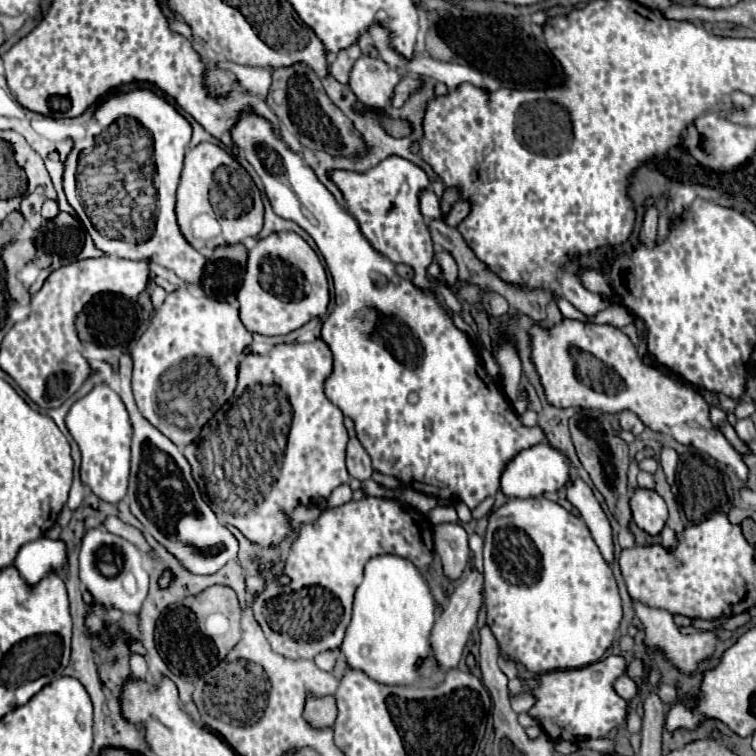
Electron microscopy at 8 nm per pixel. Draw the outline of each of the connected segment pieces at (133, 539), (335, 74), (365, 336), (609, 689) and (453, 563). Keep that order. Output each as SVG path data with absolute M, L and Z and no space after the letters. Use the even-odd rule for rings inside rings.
M107 517L107 519L103 521L103 527L105 527L109 533L115 533L115 535L127 539L129 543L133 543L135 547L139 547L141 553L149 553L149 545L147 545L145 537L141 535L141 531L137 531L135 527L123 523L119 517Z
M353 45L351 49L339 51L339 53L335 55L335 61L331 63L331 69L329 69L331 77L337 79L341 85L347 85L347 81L349 81L349 71L351 71L353 63L355 63L359 57L361 57L361 51L359 51L357 45Z
M243 111L237 119L237 123L231 127L231 139L233 143L241 149L243 157L255 167L257 175L261 177L263 185L265 185L265 193L267 193L267 199L271 201L273 205L273 211L283 217L283 219L289 219L289 221L295 221L301 229L305 229L313 241L317 243L329 271L331 271L331 277L333 277L333 283L335 283L335 309L333 313L327 317L327 321L323 323L323 329L321 329L321 337L323 341L327 341L327 345L331 347L333 351L333 357L335 357L335 373L331 373L331 377L327 379L327 385L325 385L325 393L329 397L329 401L333 405L337 405L343 415L351 417L355 421L355 431L357 431L357 437L361 441L361 445L367 449L371 461L373 461L373 469L379 471L379 473L385 473L385 475L391 475L395 479L401 481L401 485L405 487L411 487L415 491L421 491L421 493L427 493L427 495L433 495L433 497L441 497L441 499L461 499L469 505L469 509L475 509L485 497L493 497L499 489L501 489L501 475L507 467L507 463L517 455L521 453L523 449L529 449L531 445L535 443L543 443L545 437L543 437L543 431L539 427L523 427L517 413L511 409L507 397L505 397L500 382L498 379L489 377L489 373L485 371L485 367L481 365L473 345L467 341L467 335L459 329L455 329L453 321L451 321L451 315L449 311L443 307L443 303L433 295L433 293L425 293L421 289L417 289L411 281L407 279L401 279L397 273L395 273L395 265L385 257L381 255L379 251L373 249L373 245L363 237L361 229L359 229L359 223L355 221L355 217L345 209L345 205L337 203L337 199L333 197L333 193L317 179L315 171L303 161L303 157L299 153L295 153L283 139L281 135L275 131L273 123L253 111ZM415 393L417 395L417 403L411 403L409 401L409 395Z
M621 655L607 657L595 665L569 671L551 671L539 675L541 685L531 689L537 703L529 711L539 719L543 731L551 741L581 741L581 739L601 739L625 721L627 703L613 691L613 683L625 671L625 659Z
M443 523L433 529L435 553L443 561L443 571L449 579L459 579L469 563L467 531L461 523Z

